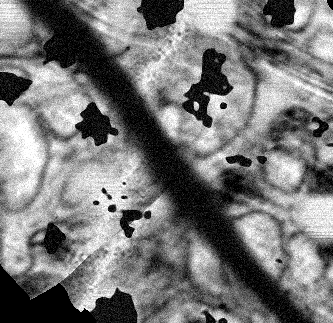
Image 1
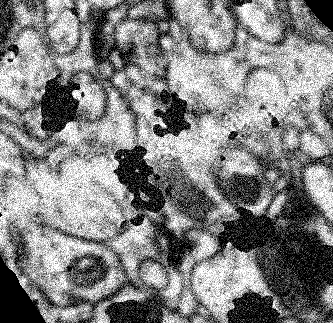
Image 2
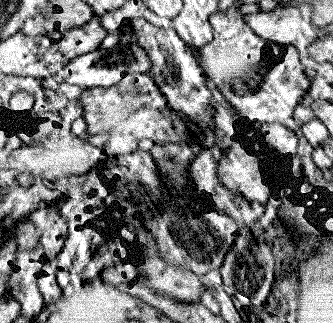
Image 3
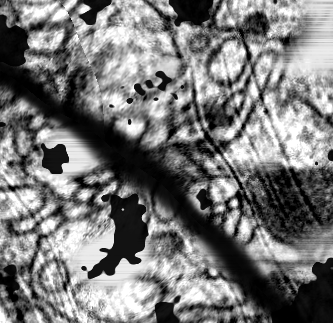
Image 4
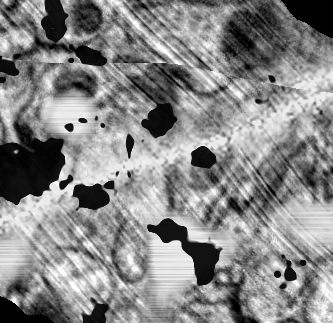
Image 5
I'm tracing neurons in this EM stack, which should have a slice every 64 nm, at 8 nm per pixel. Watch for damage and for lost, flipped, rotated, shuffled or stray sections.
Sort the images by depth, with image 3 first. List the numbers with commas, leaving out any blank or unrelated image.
3, 5, 2, 1, 4

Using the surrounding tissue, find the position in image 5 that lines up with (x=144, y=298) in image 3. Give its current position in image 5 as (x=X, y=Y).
(x=272, y=207)

